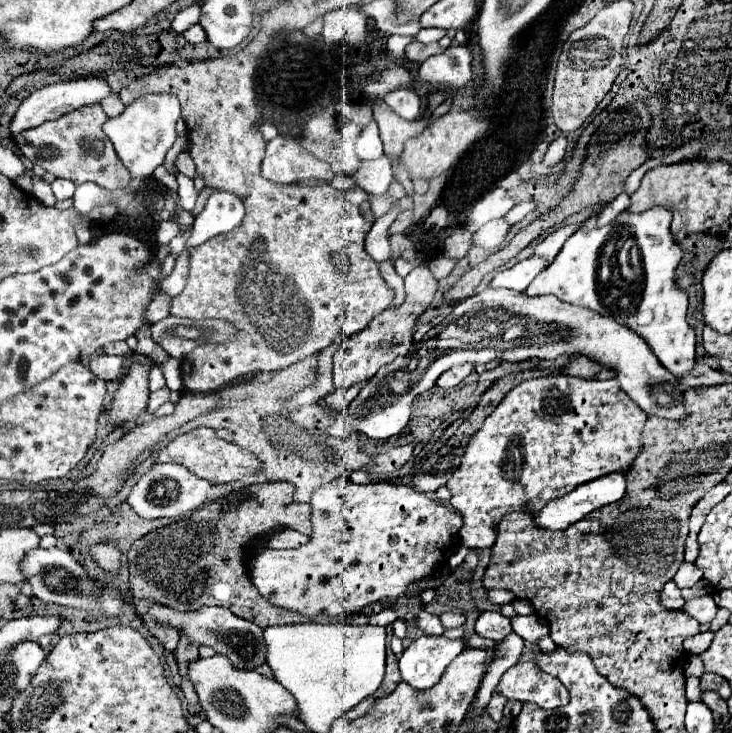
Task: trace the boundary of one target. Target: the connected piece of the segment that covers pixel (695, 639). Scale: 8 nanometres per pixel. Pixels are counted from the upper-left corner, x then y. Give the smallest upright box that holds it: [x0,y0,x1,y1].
[684,632,714,656]

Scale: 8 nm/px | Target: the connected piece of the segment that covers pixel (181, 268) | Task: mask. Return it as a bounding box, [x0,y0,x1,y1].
[160,250,190,296]

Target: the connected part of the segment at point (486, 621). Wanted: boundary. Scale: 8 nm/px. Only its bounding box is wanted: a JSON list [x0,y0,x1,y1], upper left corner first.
[476,612,512,642]

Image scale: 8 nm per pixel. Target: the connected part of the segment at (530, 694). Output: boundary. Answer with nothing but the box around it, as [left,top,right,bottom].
[496,660,570,708]

